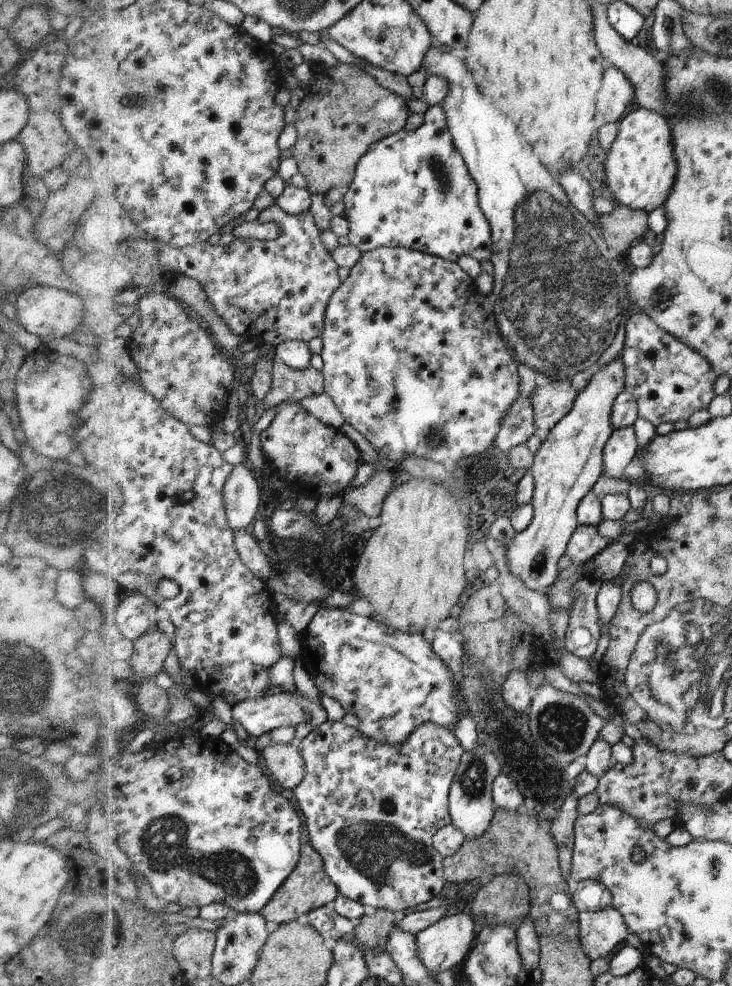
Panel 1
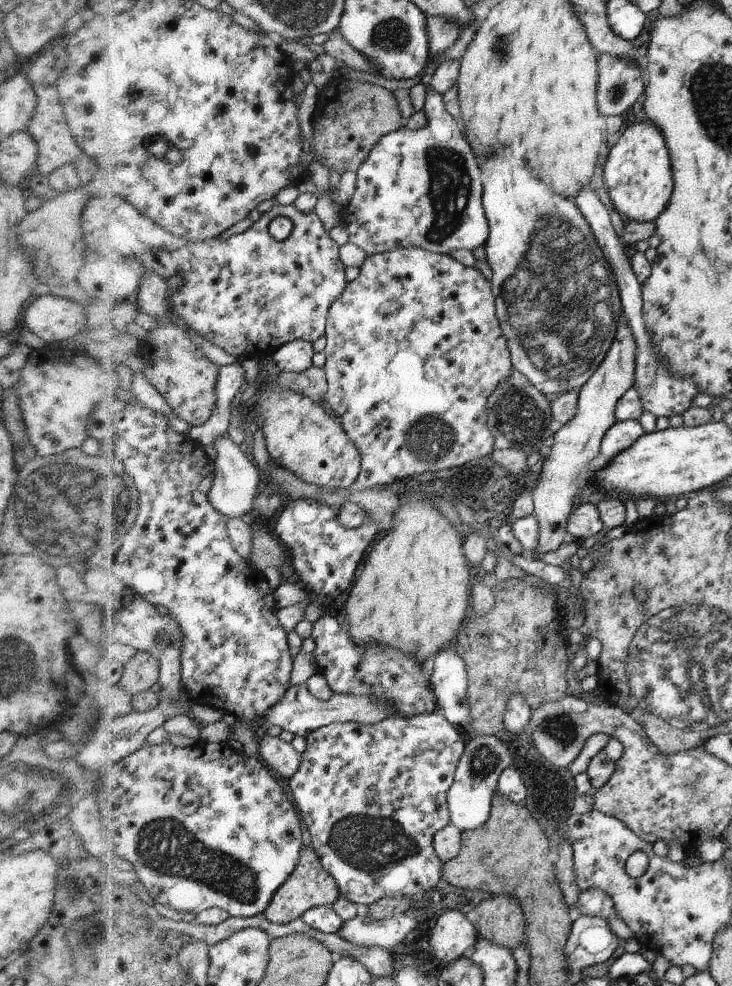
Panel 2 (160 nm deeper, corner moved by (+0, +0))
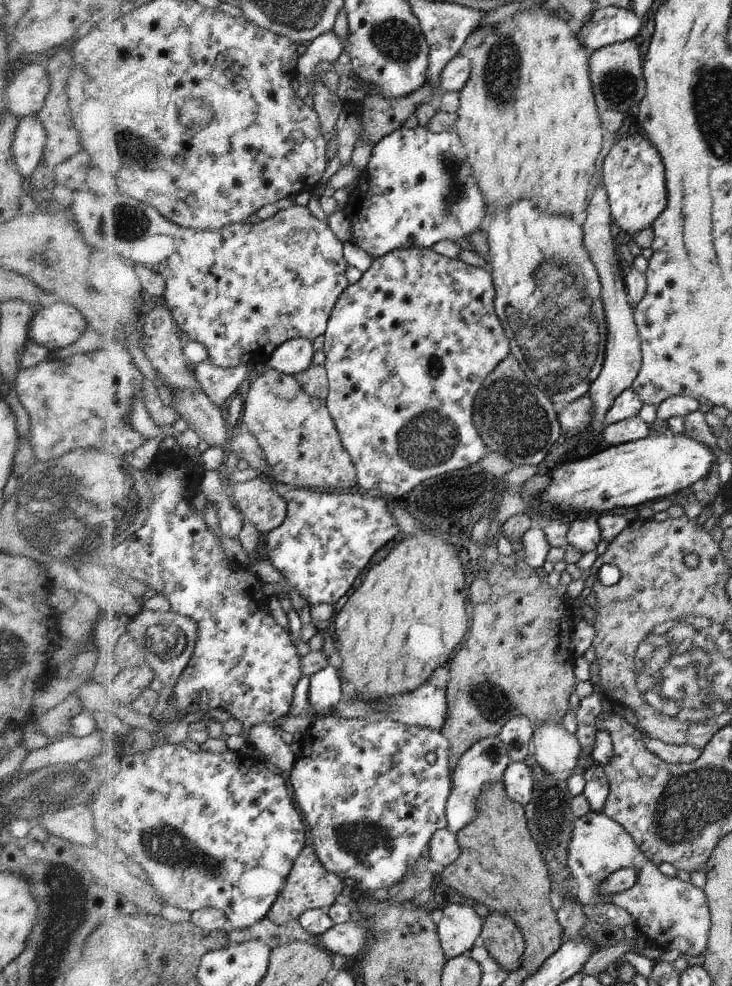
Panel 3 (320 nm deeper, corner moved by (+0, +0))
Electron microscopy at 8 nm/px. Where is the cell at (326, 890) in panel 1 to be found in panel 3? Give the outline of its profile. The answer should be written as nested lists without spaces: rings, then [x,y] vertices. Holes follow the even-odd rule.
[[[307,846],[299,861],[296,862],[286,889],[277,904],[272,908],[269,918],[274,924],[281,927],[299,921],[311,909],[329,910],[337,904],[338,898],[344,892],[345,885],[345,881],[338,874],[327,870],[327,867],[320,860],[315,846]]]

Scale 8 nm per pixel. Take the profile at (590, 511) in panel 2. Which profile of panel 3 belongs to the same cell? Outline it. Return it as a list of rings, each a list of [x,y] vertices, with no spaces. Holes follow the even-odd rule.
[[[596,514],[576,516],[569,523],[567,542],[569,547],[581,553],[597,550],[602,540]]]

